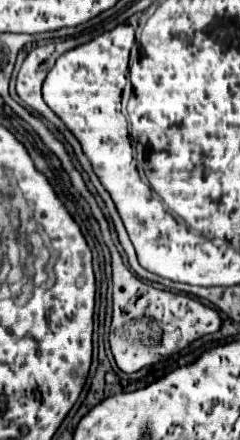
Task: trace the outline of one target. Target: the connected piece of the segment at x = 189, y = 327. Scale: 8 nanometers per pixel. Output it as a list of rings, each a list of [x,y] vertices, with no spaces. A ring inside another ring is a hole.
[[[111,241],[109,249],[113,255],[113,323],[109,343],[117,367],[123,373],[135,373],[147,365],[155,365],[161,359],[179,353],[195,339],[221,329],[221,315],[213,307],[185,293],[155,289],[151,283],[139,281],[139,277],[123,265],[123,259]]]

